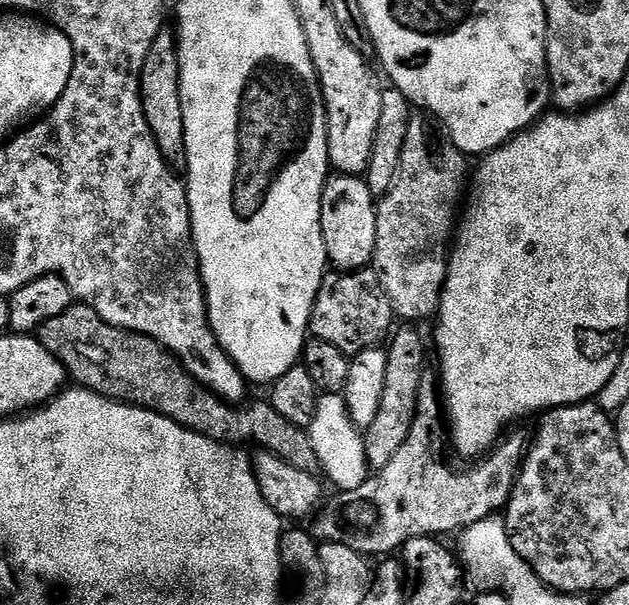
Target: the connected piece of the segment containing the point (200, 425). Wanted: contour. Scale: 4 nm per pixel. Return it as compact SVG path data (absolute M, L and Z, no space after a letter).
M74 303L63 314L59 314L55 318L51 318L42 328L37 329L35 335L37 337L37 341L43 345L44 348L51 350L51 354L55 354L55 358L59 358L59 362L65 368L66 373L68 373L72 379L74 376L74 378L77 379L74 381L76 381L80 387L88 388L90 392L97 392L100 396L106 396L109 400L116 400L122 404L131 404L135 408L147 408L150 412L158 412L159 415L171 418L176 424L189 429L189 431L198 432L201 436L206 436L208 440L216 440L218 442L233 442L229 440L254 440L254 442L258 444L256 446L258 449L275 454L279 458L283 458L283 462L287 462L299 470L311 473L316 473L318 471L319 465L317 463L317 455L315 454L315 446L313 445L312 435L310 435L306 429L295 426L291 422L287 422L287 418L283 418L283 414L279 414L279 410L275 410L275 406L273 404L261 399L262 401L257 400L254 404L246 403L244 406L241 406L246 406L246 408L241 408L238 412L236 412L236 410L233 409L236 407L234 407L232 403L222 400L220 396L216 396L216 394L214 394L214 392L209 388L204 388L204 386L182 366L181 361L178 360L173 353L167 351L167 349L165 349L165 347L163 347L163 345L159 342L155 342L155 338L144 336L138 332L129 332L125 328L116 328L115 326L111 326L106 322L106 320L101 320L99 318L99 314L95 310L91 310L83 303Z

